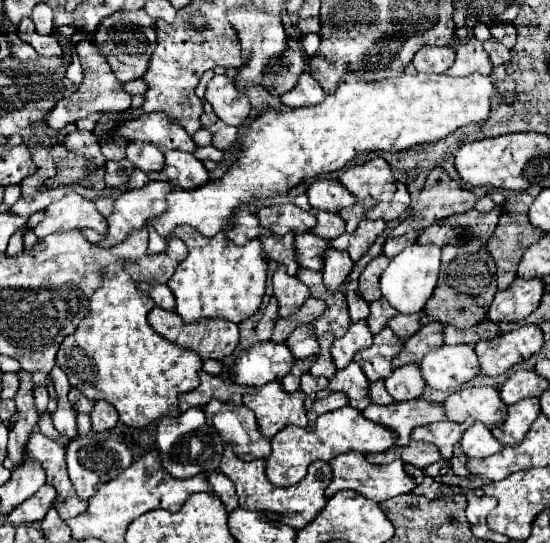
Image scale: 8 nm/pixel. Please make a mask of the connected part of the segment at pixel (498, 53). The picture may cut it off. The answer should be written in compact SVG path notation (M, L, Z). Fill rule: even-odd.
M489 39L489 41L483 43L483 47L485 47L485 51L489 53L489 57L491 57L491 61L493 61L495 67L497 67L497 65L505 65L505 63L511 61L511 51L509 51L505 45L501 45L501 41Z

